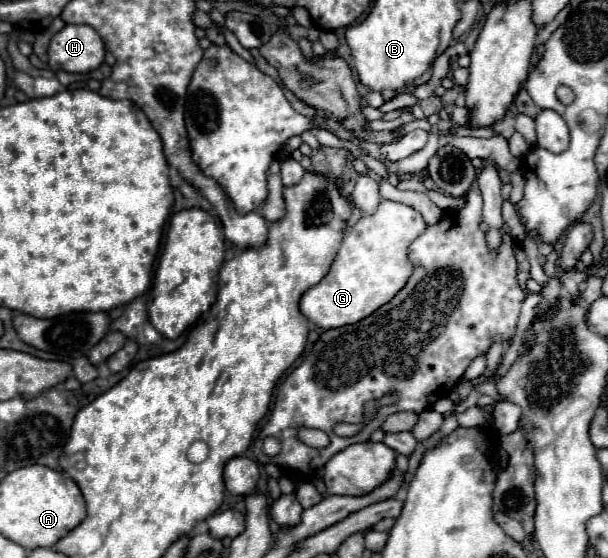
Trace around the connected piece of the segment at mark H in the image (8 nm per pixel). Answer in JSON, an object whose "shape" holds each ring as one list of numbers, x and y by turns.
{"shape":[[68,24,52,36,48,66,66,72,92,72,104,62,104,42,92,26]]}

